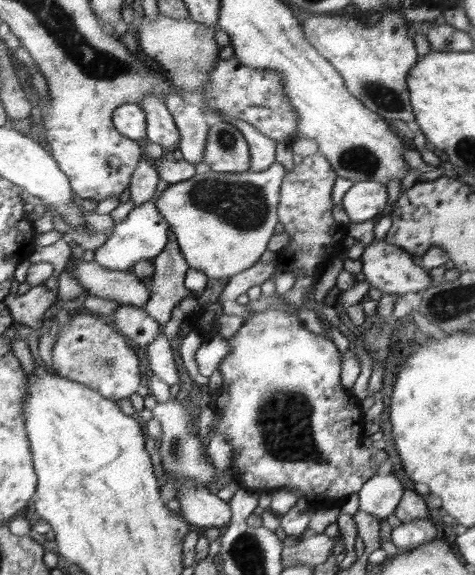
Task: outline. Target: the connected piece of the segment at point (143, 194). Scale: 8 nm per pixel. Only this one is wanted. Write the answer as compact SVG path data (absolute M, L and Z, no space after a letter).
M141 158L139 163L135 165L135 171L131 175L131 183L129 183L129 196L137 207L151 199L157 189L159 182L159 173L154 164L149 164L145 158Z

